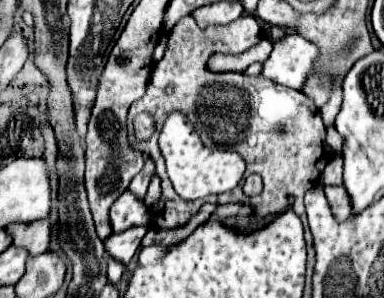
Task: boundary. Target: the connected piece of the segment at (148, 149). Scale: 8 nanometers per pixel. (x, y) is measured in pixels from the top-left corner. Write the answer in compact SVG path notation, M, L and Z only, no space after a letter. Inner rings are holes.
M193 16L181 18L173 26L173 30L169 32L167 50L165 50L163 58L151 70L151 80L147 84L145 96L139 98L137 102L133 102L133 106L129 108L127 116L128 138L130 145L135 150L143 152L145 156L149 156L155 162L155 172L161 176L161 198L159 198L157 204L151 206L151 226L163 228L163 230L173 230L173 228L185 226L189 222L189 218L195 216L199 212L199 208L203 206L203 200L187 202L187 200L183 200L171 188L171 180L167 178L167 172L165 172L165 160L163 160L163 156L159 152L159 146L157 146L157 134L163 128L163 120L167 120L167 116L171 112L183 112L187 118L191 118L191 124L193 124L195 132L199 132L201 140L205 140L205 142L227 142L227 148L239 152L239 156L245 160L245 164L247 164L245 176L247 174L259 174L263 178L263 192L259 196L247 198L241 188L235 188L231 192L225 192L223 194L223 202L217 202L217 204L229 204L229 202L247 204L247 206L253 208L255 220L263 218L267 214L281 214L281 212L285 212L285 210L291 208L301 218L304 228L304 238L307 248L305 282L307 282L307 272L309 270L314 272L315 250L313 247L313 237L307 222L304 195L309 188L313 188L319 182L319 176L321 176L321 172L325 168L325 164L323 164L323 158L325 158L325 144L323 144L325 142L325 126L323 126L323 120L319 116L319 110L315 108L313 100L309 100L305 94L301 94L297 90L291 90L287 86L275 84L271 80L265 80L263 76L247 76L247 74L235 74L235 72L215 74L215 72L207 70L207 58L213 52L245 52L247 48L255 46L259 40L261 40L261 28L259 28L259 24L255 22L253 16L245 16L245 18L241 16L241 18L237 18L237 20L233 20L233 22L225 24L225 26L209 26L205 30L201 30L197 26L197 22L193 20ZM167 86L173 88L173 94L165 92ZM143 110L147 110L155 118L155 126L157 126L155 134L151 136L149 142L137 142L133 136L133 116L137 112L143 112ZM311 262L313 262L313 266L307 270L307 266Z

